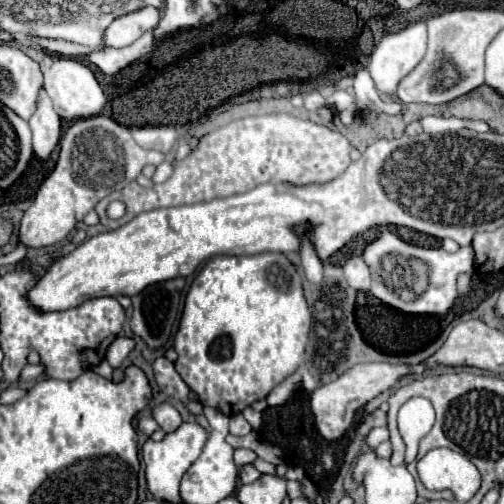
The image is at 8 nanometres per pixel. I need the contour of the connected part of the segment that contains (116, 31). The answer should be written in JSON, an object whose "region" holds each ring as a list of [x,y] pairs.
{"region":[[[143,8],[125,16],[115,18],[103,36],[103,46],[111,48],[123,48],[139,40],[145,32],[153,30],[159,20],[159,10],[155,8]]]}

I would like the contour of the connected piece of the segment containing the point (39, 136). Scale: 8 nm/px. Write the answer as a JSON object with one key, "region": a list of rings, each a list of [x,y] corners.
{"region":[[[45,92],[39,96],[39,104],[35,114],[29,120],[31,132],[33,132],[33,150],[41,162],[51,158],[51,152],[61,140],[61,118],[53,110],[51,100]]]}

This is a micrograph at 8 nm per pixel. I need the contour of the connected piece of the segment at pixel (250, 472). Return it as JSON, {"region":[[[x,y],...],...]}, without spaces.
{"region":[[[245,464],[245,466],[239,468],[239,480],[241,480],[241,484],[249,484],[249,482],[257,480],[259,476],[261,476],[261,472],[253,464]]]}

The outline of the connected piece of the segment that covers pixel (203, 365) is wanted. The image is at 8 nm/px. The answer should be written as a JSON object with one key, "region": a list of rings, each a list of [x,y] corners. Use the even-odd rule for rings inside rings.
{"region":[[[265,252],[255,256],[213,256],[193,280],[187,296],[179,330],[173,338],[177,352],[175,370],[183,382],[199,396],[203,406],[233,416],[249,408],[291,376],[301,364],[305,352],[305,330],[309,330],[311,314],[303,296],[299,274],[285,254]]]}

